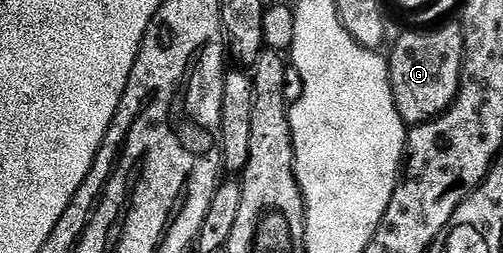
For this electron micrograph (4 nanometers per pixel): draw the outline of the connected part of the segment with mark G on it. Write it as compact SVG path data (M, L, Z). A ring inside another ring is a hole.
M457 21L442 26L439 30L414 30L411 34L402 34L394 44L394 51L388 54L390 63L390 83L396 108L407 127L419 126L421 122L431 122L441 116L453 104L462 87L462 61L466 58L466 45L462 27Z

